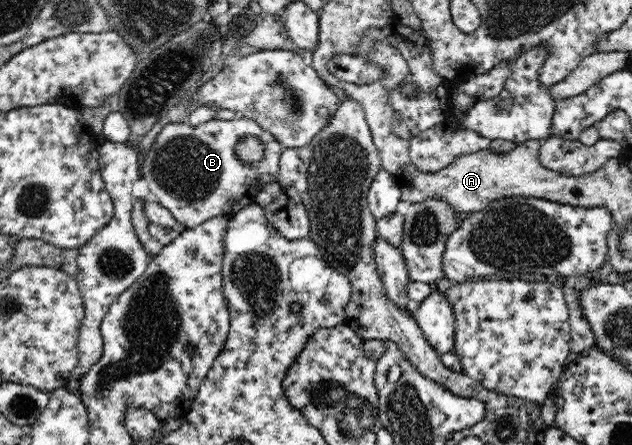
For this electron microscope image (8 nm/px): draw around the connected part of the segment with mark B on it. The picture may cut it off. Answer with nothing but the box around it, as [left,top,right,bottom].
[141,116,282,229]

